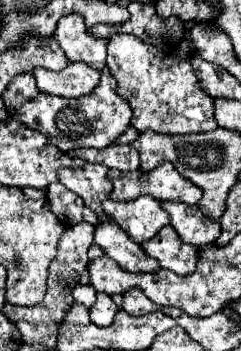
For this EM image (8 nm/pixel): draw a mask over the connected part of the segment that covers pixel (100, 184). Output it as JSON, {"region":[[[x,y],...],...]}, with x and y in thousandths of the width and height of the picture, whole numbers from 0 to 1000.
{"region":[[[353,464],[353,476],[328,481],[253,481],[237,487],[245,521],[261,521],[286,544],[320,550],[353,567],[361,590],[386,590],[419,630],[436,630],[436,613],[419,613],[419,573],[444,567],[444,550],[461,544],[461,516],[444,504],[436,470]]]}

